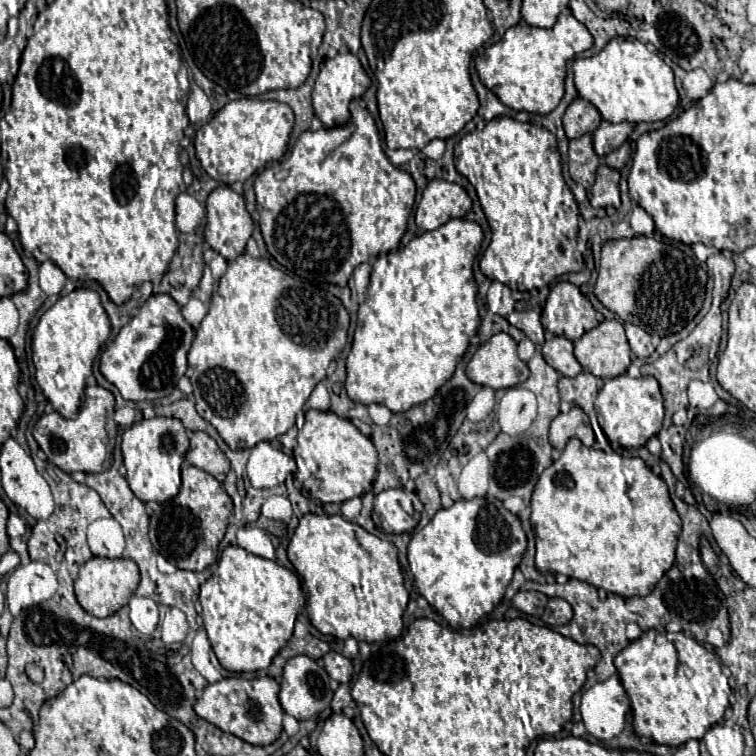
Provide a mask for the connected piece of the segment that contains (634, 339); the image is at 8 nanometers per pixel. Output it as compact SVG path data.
M625 324L625 332L627 332L629 346L637 358L649 358L655 352L651 336L645 330L641 330L635 324Z

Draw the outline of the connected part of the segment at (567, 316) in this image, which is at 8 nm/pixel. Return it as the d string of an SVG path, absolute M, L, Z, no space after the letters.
M557 282L547 296L541 324L553 336L563 336L575 342L599 322L591 302L579 292L577 286L571 282Z

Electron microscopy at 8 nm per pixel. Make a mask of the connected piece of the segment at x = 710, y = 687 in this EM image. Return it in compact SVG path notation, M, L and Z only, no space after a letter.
M655 630L643 632L641 638L633 640L627 648L623 648L617 654L615 668L619 672L625 692L629 694L629 700L631 700L635 732L639 736L651 738L655 744L681 746L691 738L701 740L703 734L713 724L723 720L723 714L729 706L731 686L729 686L729 678L721 670L719 656L715 652L709 652L707 648L703 648L699 642L685 638L683 632L679 632L679 634L671 634L671 632L659 634Z

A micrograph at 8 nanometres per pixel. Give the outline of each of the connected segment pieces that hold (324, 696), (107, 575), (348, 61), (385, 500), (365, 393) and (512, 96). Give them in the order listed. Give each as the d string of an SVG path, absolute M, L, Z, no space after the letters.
M305 656L289 658L283 670L283 682L281 682L281 692L279 692L279 702L287 714L291 714L297 720L317 718L331 704L331 698L333 698L331 678L325 672L325 668L319 666L319 662Z
M91 558L79 570L79 576L75 580L75 594L77 594L77 602L81 604L81 608L85 612L89 612L91 616L97 616L97 618L107 618L107 616L115 614L117 610L121 610L129 602L137 584L139 584L139 568L133 560Z
M337 54L335 58L325 60L311 95L315 116L323 122L325 128L343 126L349 120L349 102L359 100L369 88L369 84L371 84L369 78L361 78L361 62L357 56Z
M389 488L375 496L373 522L387 534L413 532L421 518L423 504L413 492L405 488Z
M453 218L437 230L415 236L407 246L389 252L373 264L371 284L365 302L359 306L357 328L347 356L345 390L353 402L383 404L391 412L405 412L427 402L453 376L463 358L469 336L479 328L479 310L475 304L477 284L473 278L473 260L481 248L483 230L479 224Z
M559 14L555 26L549 30L535 28L525 22L509 28L497 44L481 50L475 58L475 68L483 86L489 88L505 106L517 112L525 110L529 114L549 114L563 98L567 60L591 46L593 38L589 30L571 14Z

